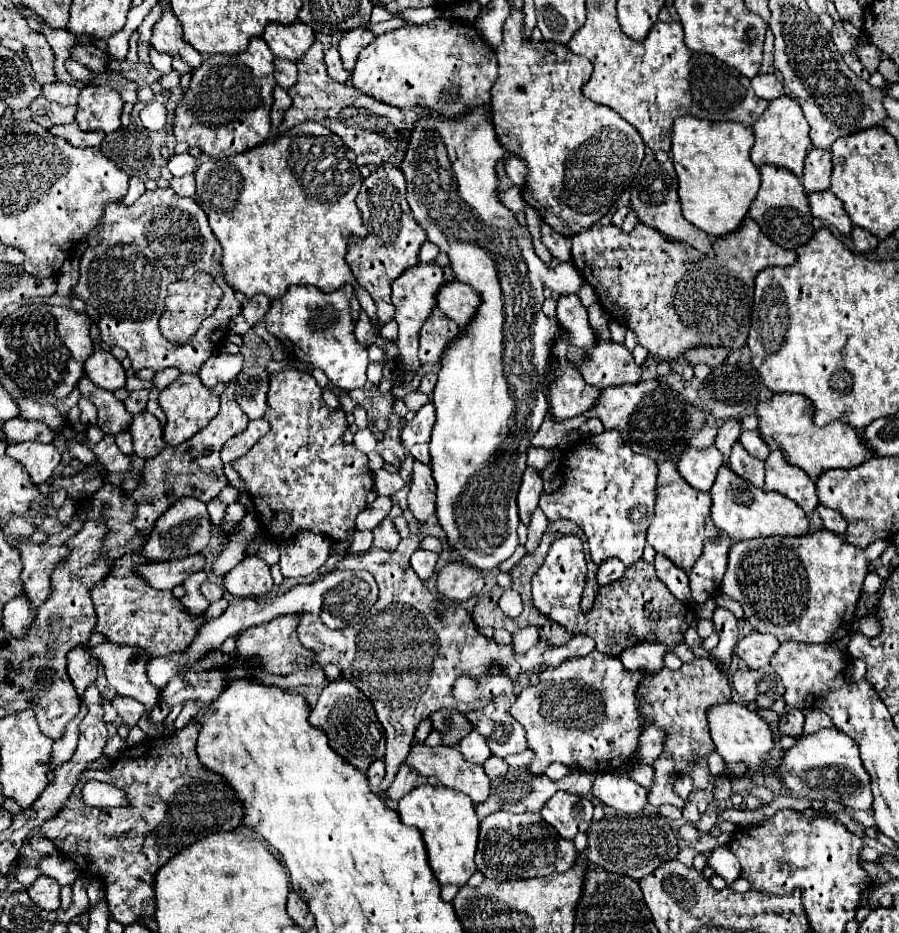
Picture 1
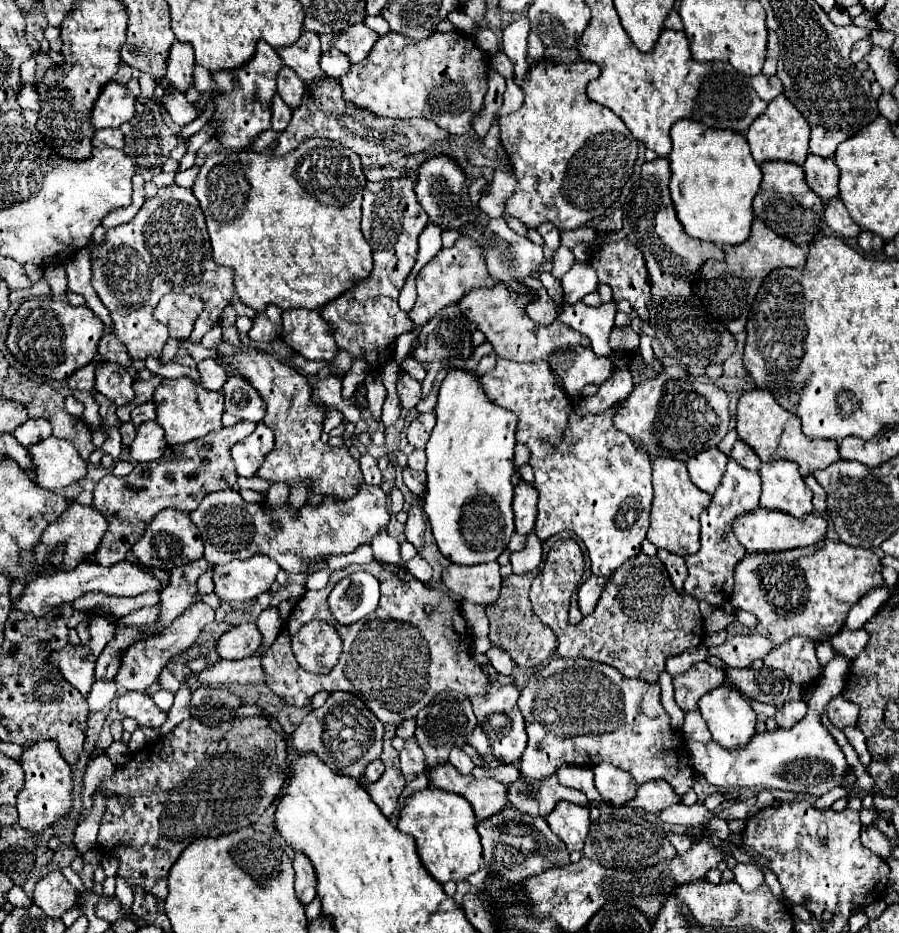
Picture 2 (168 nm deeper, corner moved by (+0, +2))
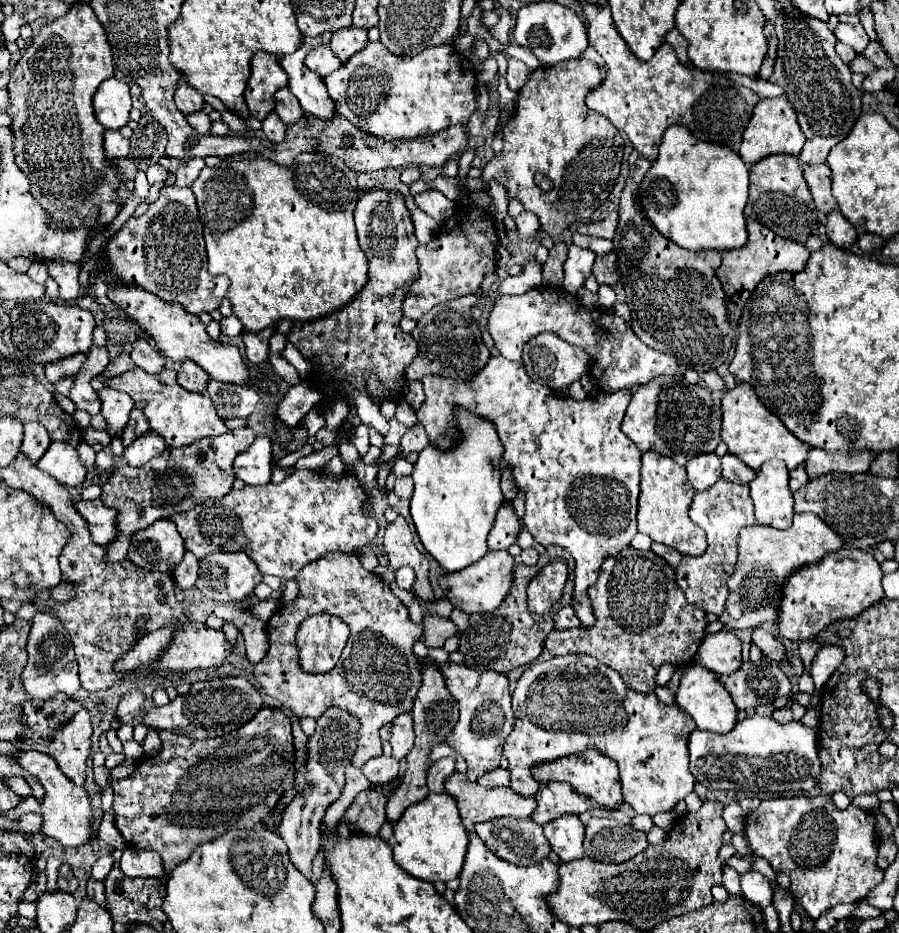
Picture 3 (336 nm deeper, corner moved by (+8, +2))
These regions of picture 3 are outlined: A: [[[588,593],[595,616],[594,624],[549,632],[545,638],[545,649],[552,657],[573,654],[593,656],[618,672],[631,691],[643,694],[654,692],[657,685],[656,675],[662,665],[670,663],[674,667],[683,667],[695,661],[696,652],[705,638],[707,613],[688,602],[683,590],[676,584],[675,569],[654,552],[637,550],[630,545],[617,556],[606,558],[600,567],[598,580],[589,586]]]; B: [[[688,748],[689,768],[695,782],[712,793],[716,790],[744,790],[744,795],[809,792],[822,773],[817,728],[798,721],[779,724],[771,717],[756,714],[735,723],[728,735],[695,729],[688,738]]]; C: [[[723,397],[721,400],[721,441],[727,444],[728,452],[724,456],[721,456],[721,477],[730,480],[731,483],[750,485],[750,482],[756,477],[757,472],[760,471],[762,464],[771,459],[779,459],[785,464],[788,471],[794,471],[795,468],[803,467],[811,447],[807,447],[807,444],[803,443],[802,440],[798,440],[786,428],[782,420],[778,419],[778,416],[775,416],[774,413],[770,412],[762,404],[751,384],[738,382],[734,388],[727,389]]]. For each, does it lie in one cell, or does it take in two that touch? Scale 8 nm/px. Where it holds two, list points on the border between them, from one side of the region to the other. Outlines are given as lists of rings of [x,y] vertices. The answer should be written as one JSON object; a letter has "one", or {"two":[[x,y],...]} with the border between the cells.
{"A":"one","B":"one","C":{"two":[[728,452],[733,453],[756,472]]}}

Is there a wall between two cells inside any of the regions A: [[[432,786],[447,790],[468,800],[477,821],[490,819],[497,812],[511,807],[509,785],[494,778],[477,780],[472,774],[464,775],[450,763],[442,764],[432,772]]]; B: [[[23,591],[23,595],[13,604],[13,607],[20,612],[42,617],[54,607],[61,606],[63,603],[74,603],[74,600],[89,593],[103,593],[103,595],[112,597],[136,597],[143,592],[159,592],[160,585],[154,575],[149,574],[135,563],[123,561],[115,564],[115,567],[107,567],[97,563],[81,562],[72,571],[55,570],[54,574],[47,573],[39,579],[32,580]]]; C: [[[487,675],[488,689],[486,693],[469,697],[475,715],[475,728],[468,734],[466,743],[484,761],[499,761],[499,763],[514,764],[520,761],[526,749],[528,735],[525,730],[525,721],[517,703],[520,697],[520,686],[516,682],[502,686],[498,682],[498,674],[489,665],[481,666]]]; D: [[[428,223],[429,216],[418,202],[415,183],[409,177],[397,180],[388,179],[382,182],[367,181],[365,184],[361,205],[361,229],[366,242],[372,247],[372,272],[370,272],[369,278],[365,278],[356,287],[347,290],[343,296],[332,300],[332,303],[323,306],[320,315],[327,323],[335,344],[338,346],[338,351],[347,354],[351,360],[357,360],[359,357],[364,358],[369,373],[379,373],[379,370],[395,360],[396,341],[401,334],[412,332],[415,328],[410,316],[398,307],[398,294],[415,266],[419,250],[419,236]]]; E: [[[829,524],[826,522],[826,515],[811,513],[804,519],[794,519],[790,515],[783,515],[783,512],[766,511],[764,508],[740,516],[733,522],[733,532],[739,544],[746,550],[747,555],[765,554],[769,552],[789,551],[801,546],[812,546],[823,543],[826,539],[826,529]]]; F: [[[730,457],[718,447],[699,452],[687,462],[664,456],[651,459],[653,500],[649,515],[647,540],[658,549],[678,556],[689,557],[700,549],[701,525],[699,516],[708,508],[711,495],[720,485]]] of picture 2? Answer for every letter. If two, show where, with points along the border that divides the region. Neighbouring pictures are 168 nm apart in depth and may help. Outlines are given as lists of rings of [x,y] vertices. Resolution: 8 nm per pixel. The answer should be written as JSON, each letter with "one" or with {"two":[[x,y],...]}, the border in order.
{"A":"one","B":"one","C":"one","D":"one","E":"one","F":{"two":[[687,462],[686,468],[691,481],[711,494]]}}

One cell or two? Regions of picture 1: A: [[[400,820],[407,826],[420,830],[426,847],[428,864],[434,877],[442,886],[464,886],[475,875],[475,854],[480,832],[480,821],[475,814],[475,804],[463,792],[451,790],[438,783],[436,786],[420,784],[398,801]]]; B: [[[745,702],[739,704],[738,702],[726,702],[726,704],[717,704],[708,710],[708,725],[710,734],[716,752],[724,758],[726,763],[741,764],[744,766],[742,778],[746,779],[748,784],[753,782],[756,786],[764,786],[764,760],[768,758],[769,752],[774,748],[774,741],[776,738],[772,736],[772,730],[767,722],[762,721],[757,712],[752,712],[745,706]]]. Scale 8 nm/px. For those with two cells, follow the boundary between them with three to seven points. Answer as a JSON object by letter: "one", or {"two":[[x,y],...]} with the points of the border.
{"A":"one","B":"one"}

